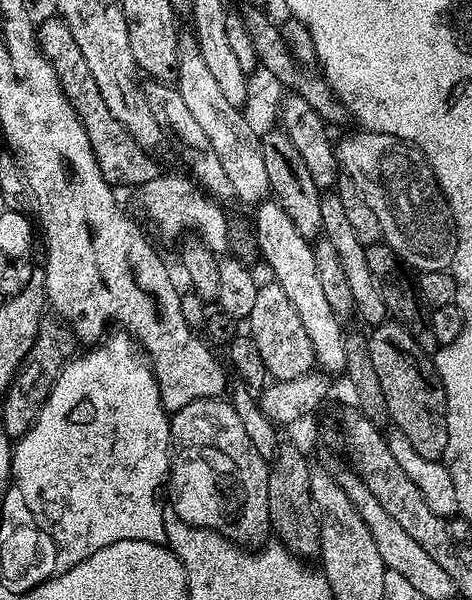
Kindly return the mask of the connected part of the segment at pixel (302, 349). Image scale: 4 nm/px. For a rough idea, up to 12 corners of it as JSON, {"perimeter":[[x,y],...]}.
{"perimeter":[[258,285],[248,333],[269,378],[314,369],[307,336],[283,288]]}

